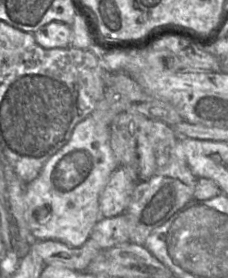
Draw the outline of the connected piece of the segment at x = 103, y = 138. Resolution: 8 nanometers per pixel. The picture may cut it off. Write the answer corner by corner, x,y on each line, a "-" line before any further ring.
91,115
79,122
69,141
46,161
38,176
26,185
25,218
32,235
37,240
57,240
71,247
82,246
102,218
100,196
117,168
110,127
97,124

